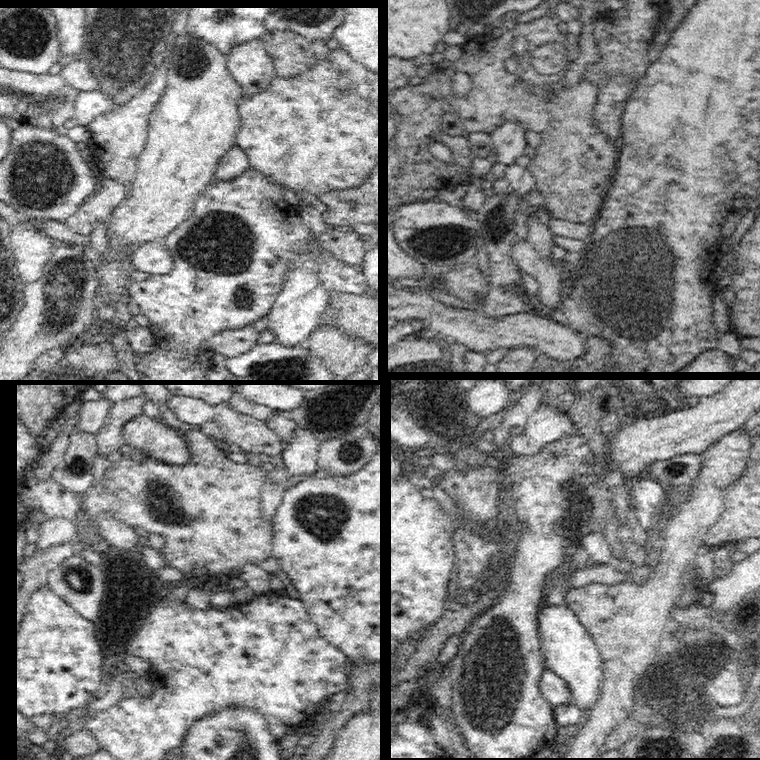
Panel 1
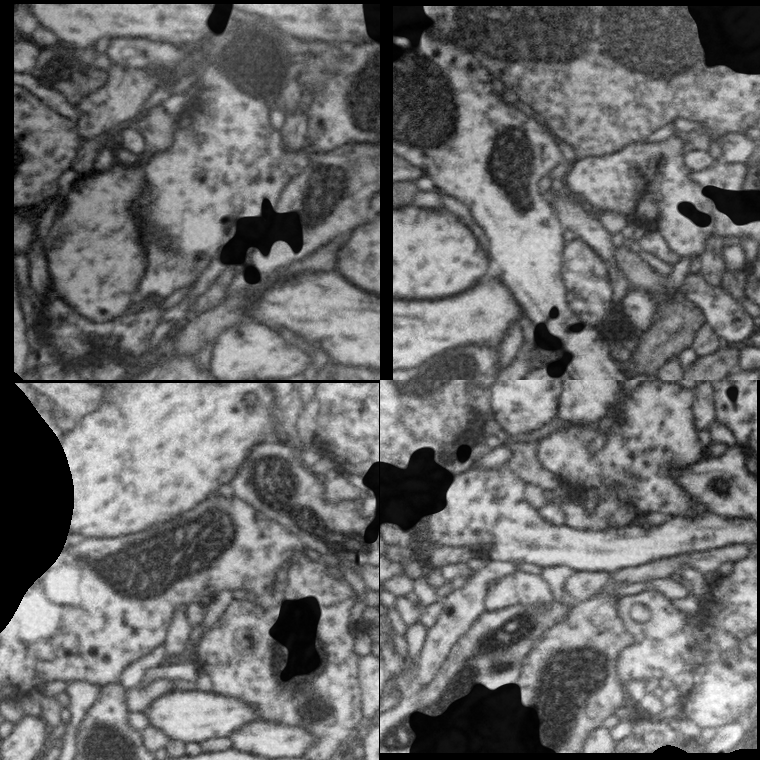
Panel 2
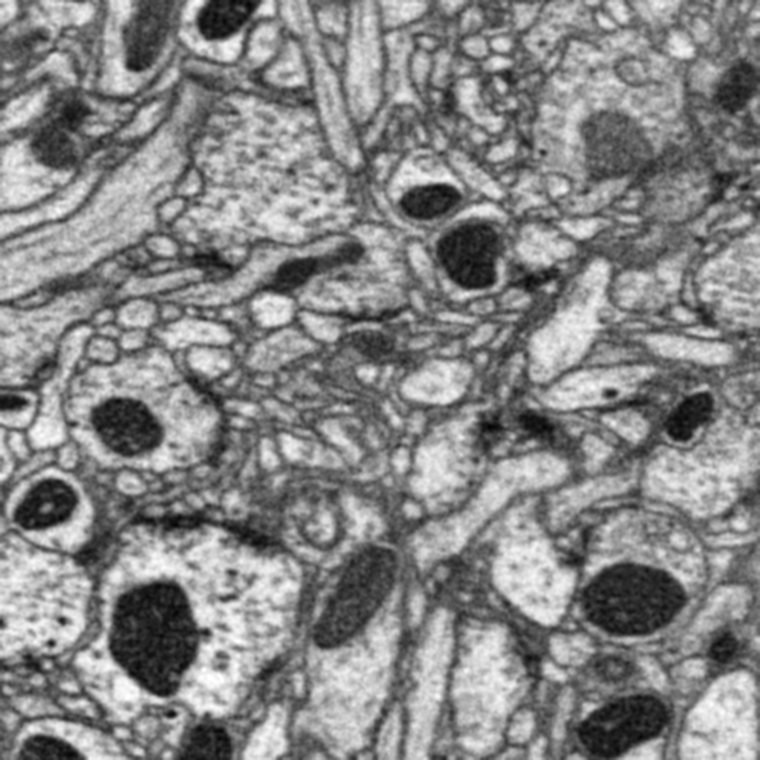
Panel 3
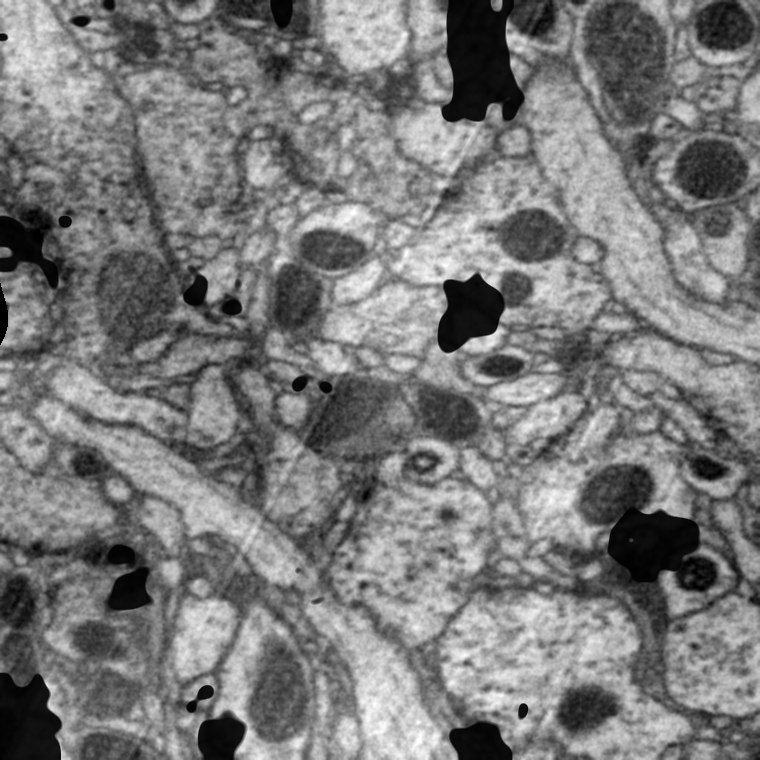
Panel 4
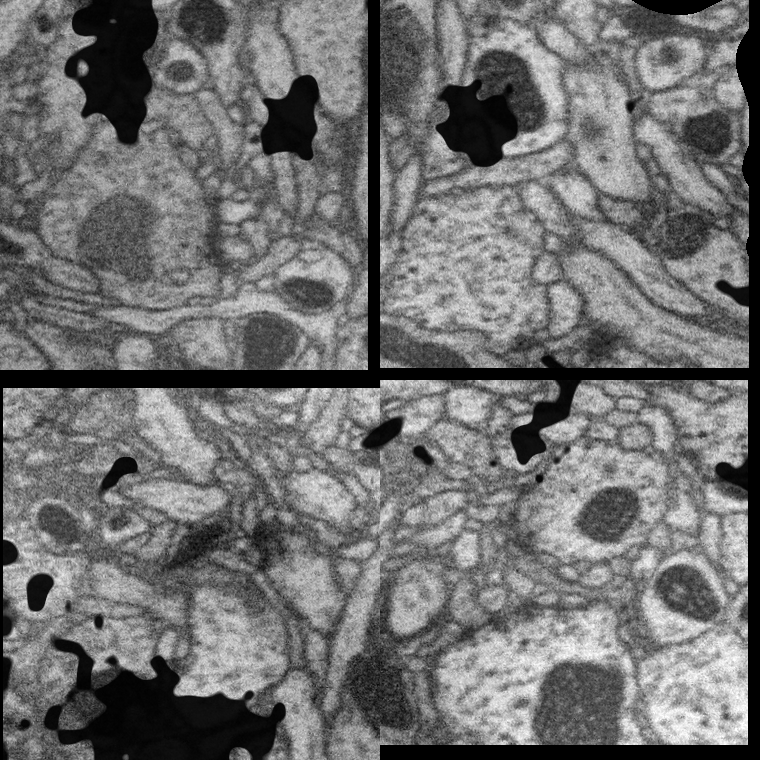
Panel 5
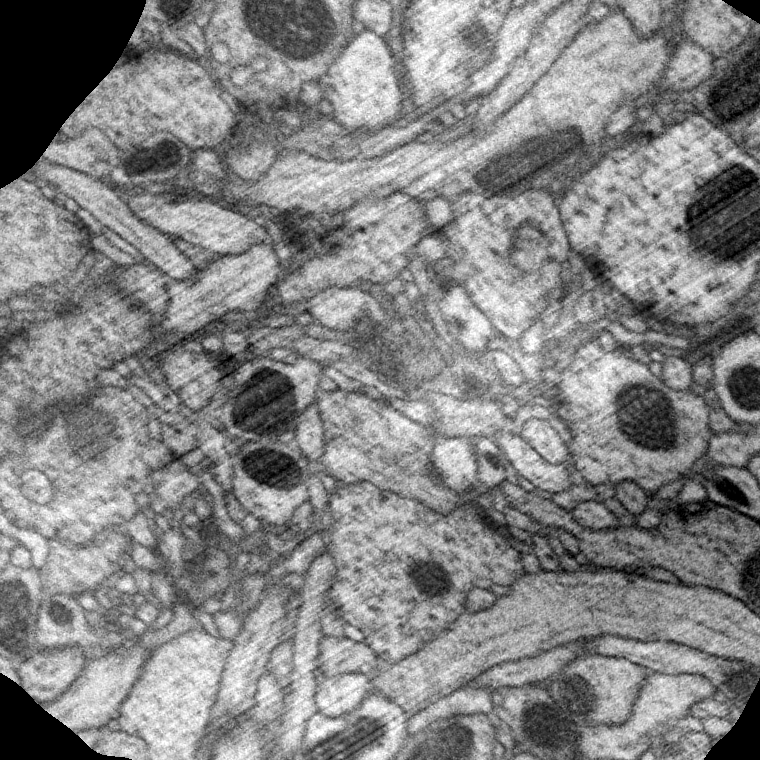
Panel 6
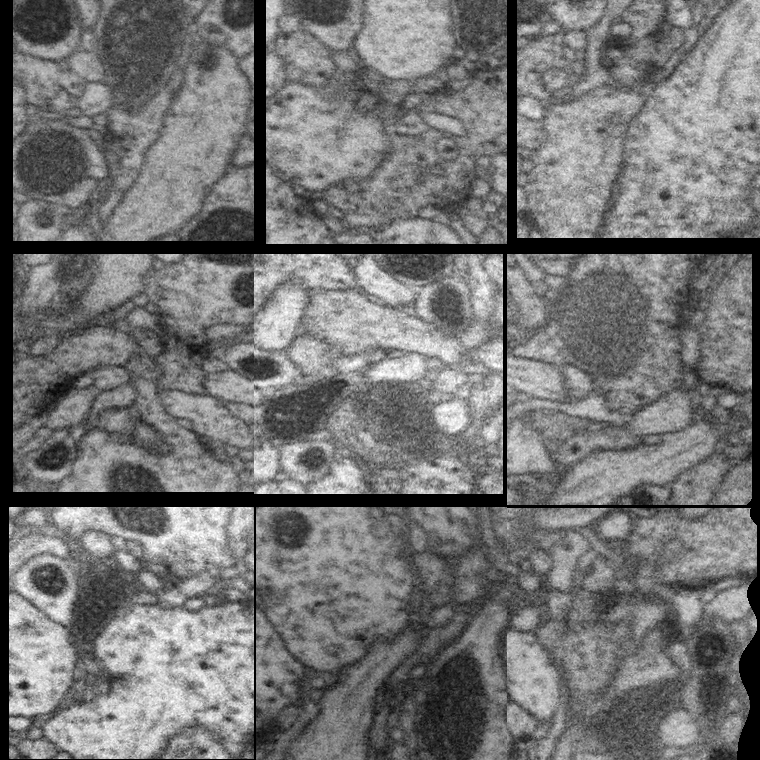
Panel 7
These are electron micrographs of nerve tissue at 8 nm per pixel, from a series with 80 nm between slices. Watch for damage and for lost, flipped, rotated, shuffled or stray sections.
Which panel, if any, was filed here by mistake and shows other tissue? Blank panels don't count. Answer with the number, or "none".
2

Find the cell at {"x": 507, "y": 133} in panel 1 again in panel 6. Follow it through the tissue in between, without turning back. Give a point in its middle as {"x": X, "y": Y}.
{"x": 171, "y": 491}

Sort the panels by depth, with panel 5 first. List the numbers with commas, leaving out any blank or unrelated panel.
5, 3, 6, 4, 7, 1

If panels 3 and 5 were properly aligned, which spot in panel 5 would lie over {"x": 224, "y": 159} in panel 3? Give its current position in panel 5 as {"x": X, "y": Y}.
{"x": 512, "y": 250}

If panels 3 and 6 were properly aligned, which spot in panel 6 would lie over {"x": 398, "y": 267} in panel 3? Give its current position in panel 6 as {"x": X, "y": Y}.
{"x": 333, "y": 427}

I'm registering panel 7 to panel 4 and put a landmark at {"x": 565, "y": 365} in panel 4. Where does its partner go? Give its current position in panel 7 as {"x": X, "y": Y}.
{"x": 193, "y": 363}

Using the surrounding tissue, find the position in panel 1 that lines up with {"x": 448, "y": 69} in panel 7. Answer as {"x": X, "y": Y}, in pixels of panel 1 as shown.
{"x": 444, "y": 48}

